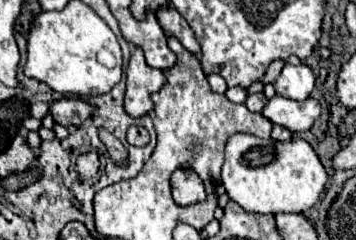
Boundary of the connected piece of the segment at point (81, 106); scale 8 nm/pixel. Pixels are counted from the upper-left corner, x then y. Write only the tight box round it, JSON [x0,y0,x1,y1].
[50,97,94,127]

